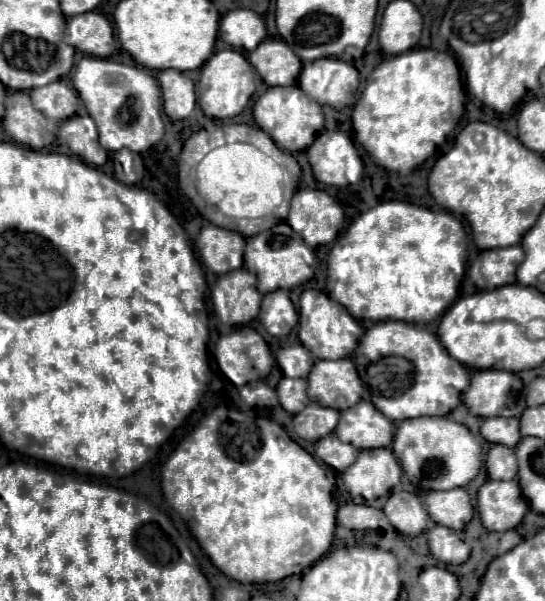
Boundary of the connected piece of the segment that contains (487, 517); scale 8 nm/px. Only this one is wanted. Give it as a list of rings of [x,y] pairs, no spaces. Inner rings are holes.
[[[487,481],[477,493],[477,511],[489,531],[515,529],[529,505],[521,495],[519,481]]]

